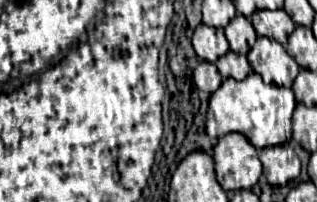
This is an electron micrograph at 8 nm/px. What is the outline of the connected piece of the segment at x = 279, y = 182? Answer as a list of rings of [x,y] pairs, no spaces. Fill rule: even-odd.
[[[288,142],[280,146],[262,148],[260,162],[272,186],[286,186],[290,180],[300,176],[300,158]]]

